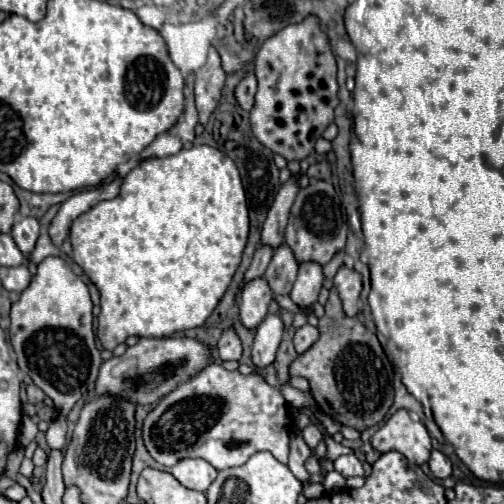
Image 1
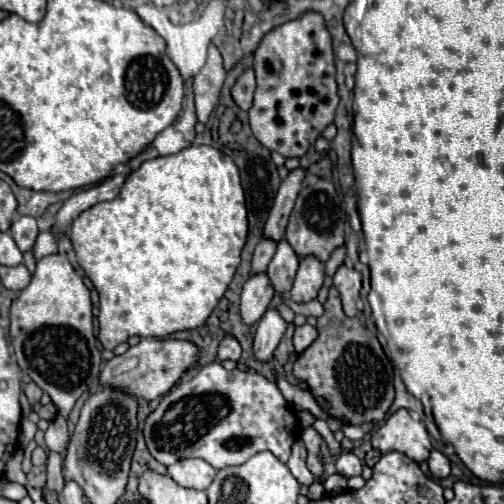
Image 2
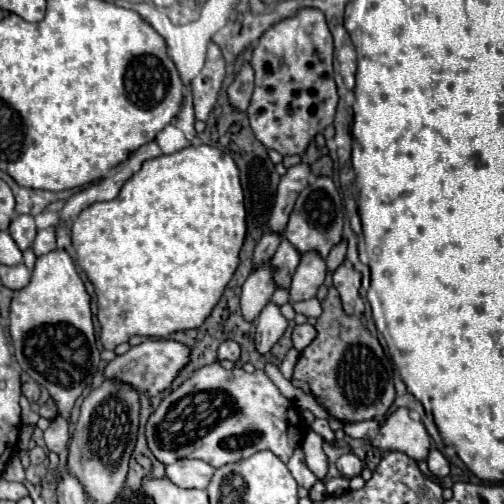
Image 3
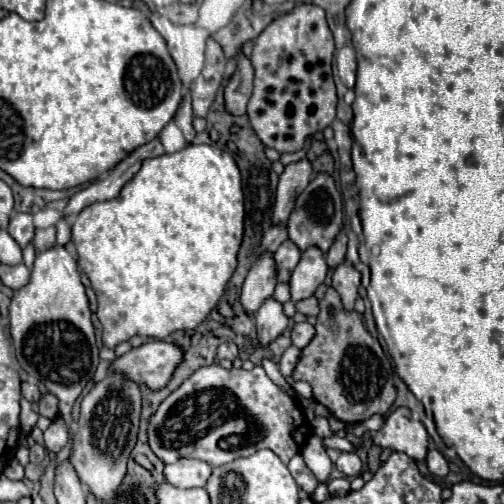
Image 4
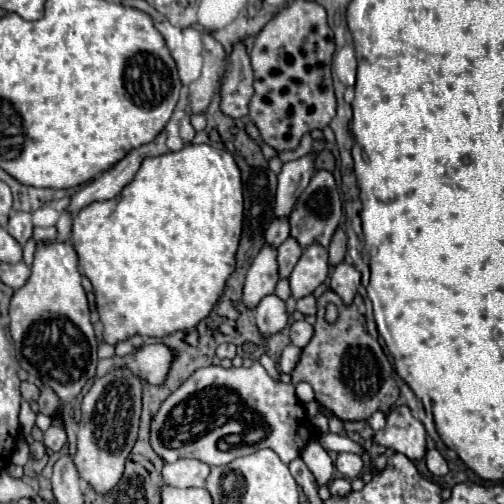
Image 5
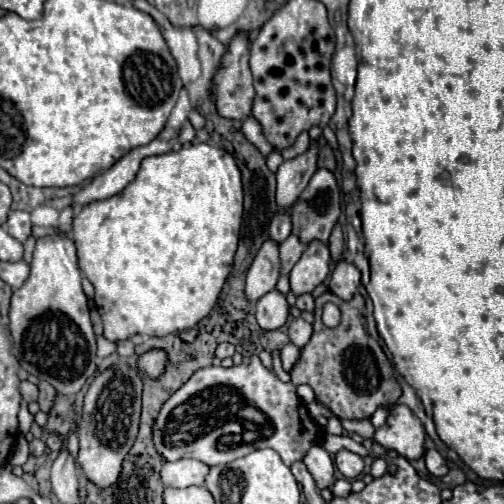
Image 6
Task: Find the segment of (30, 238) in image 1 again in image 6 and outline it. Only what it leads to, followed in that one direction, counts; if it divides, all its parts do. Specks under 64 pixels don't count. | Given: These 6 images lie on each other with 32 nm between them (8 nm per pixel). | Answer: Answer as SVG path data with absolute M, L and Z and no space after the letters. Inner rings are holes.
M12 210L8 214L6 232L10 236L14 236L16 240L24 242L30 236L30 228L32 228L32 222L30 222L30 214L28 212L24 212L24 210Z

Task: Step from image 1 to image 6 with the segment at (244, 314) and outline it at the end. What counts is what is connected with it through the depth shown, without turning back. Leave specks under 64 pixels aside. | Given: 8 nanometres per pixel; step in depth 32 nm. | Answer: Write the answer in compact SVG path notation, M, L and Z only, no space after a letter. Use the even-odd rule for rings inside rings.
M266 240L258 250L248 276L246 276L246 296L256 302L264 292L270 292L280 278L280 252L278 242Z

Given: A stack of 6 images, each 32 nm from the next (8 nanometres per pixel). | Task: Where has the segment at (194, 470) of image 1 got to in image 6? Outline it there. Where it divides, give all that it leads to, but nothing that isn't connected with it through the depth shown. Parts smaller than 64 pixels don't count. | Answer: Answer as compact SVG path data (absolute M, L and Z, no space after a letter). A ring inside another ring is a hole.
M176 460L176 462L166 462L162 466L160 478L162 484L168 488L188 488L188 486L202 486L204 476L208 474L208 466L198 462L198 460Z

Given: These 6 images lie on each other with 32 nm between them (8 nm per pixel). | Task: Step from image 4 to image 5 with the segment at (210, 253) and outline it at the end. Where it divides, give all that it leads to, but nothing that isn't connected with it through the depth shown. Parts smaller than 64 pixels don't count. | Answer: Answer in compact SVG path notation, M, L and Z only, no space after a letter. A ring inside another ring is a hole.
M186 144L178 152L166 152L162 156L146 158L142 162L142 166L140 166L134 182L130 182L120 192L118 198L104 200L104 202L92 202L90 206L82 208L74 216L72 244L74 244L76 254L78 254L80 272L94 286L96 308L98 308L100 320L104 324L104 340L108 344L116 344L116 342L132 338L134 334L164 338L166 334L172 334L172 332L178 332L178 330L192 330L200 320L204 320L210 314L210 310L218 302L218 298L220 298L220 294L224 290L224 284L226 284L226 280L232 274L234 264L236 264L234 256L236 256L236 250L238 250L240 234L242 234L242 180L240 180L238 166L236 166L234 158L228 152L224 152L220 148L212 148L208 144Z

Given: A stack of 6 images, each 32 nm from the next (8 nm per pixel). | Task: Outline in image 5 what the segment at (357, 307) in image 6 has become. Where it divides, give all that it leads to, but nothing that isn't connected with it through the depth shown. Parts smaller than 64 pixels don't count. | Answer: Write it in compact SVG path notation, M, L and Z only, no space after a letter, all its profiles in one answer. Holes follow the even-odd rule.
M326 290L316 302L316 332L308 346L302 350L296 368L292 370L292 382L308 382L314 388L316 402L328 408L340 420L368 420L376 410L390 412L400 394L400 388L394 382L394 368L378 340L366 332L358 306L346 306L332 290ZM330 302L334 302L340 312L336 324L328 324L322 318L324 308Z

